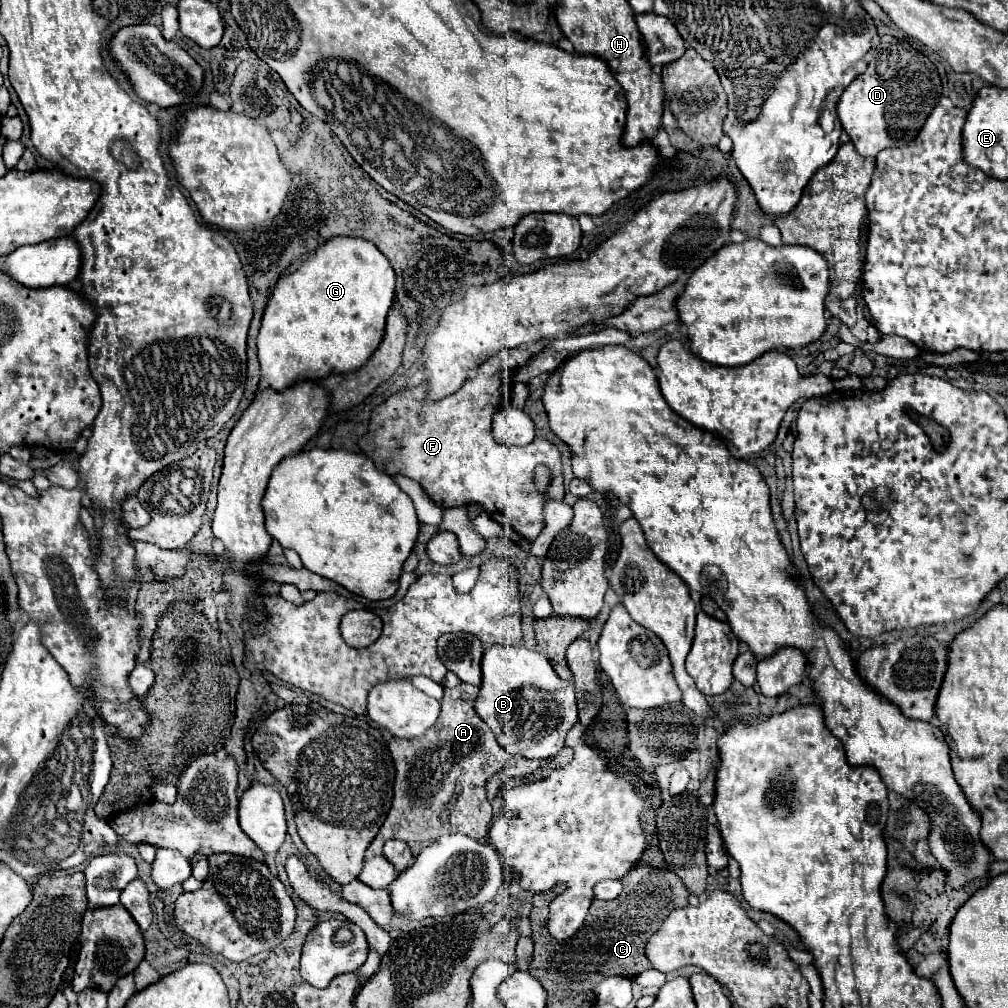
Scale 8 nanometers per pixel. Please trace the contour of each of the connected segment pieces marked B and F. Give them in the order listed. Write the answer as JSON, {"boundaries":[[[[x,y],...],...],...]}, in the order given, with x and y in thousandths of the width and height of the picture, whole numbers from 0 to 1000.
{"boundaries":[[[[488,640],[480,646],[478,680],[476,680],[476,689],[470,697],[470,703],[486,719],[486,723],[494,731],[496,739],[504,747],[522,751],[522,753],[550,751],[560,741],[562,727],[573,717],[569,678],[556,674],[552,670],[552,666],[548,664],[542,650],[538,650],[534,646],[526,646],[522,642],[508,642],[508,640]]],[[[532,338],[526,344],[518,342],[518,344],[512,344],[506,348],[496,348],[494,352],[480,358],[474,364],[472,372],[460,378],[456,388],[452,388],[450,392],[444,392],[433,400],[421,402],[421,404],[419,404],[419,396],[423,394],[423,382],[415,382],[413,386],[405,386],[405,388],[389,392],[383,400],[379,400],[377,404],[373,404],[369,408],[365,430],[357,436],[359,447],[371,457],[373,465],[377,465],[385,471],[397,469],[397,471],[403,471],[403,473],[415,477],[433,501],[437,501],[437,503],[478,501],[490,517],[498,519],[500,523],[508,523],[520,535],[530,537],[540,523],[540,513],[538,513],[540,491],[536,491],[530,481],[530,465],[532,465],[532,461],[542,461],[546,465],[548,479],[544,483],[544,491],[548,495],[558,495],[562,485],[560,475],[558,475],[556,449],[542,434],[536,433],[532,433],[522,443],[498,441],[498,439],[490,438],[490,434],[488,434],[486,416],[504,398],[506,380],[502,380],[502,378],[506,376],[508,366],[520,362],[538,344],[540,344],[540,338]]]]}

